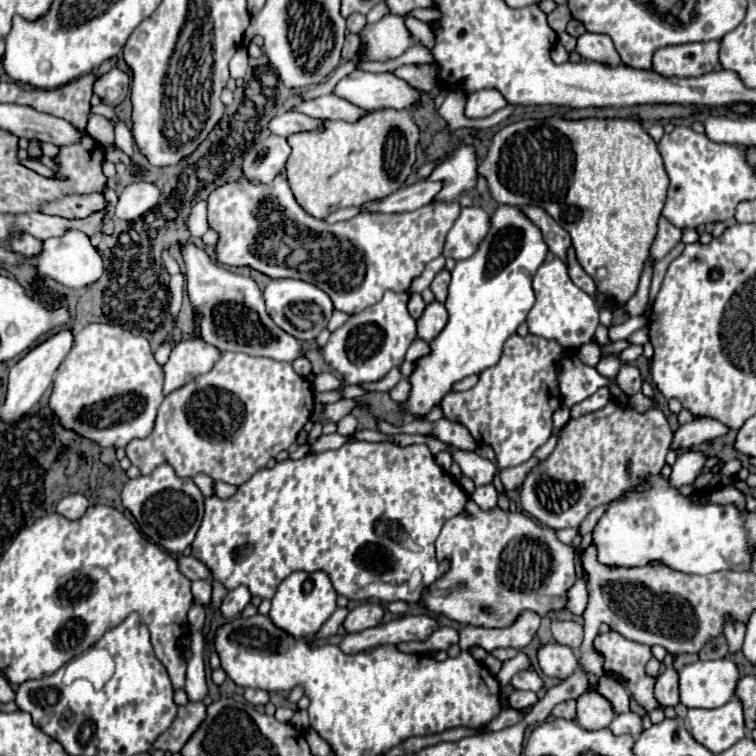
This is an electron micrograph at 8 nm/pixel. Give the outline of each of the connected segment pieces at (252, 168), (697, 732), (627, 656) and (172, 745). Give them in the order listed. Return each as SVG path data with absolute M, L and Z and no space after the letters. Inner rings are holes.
M268 136L250 146L244 158L244 176L270 184L278 172L284 172L286 158L290 156L290 144L282 136Z
M736 698L714 710L690 708L688 720L692 736L714 754L728 750L732 744L744 738L746 732L744 710Z
M610 630L608 634L598 634L596 636L594 650L600 652L600 656L604 656L604 672L606 674L614 674L614 676L622 676L624 686L628 688L628 692L634 696L634 700L640 706L644 706L646 710L660 708L660 704L656 704L656 698L654 698L656 678L646 674L646 662L652 658L650 646L644 646L644 644L638 644L638 642L632 642L632 640L626 640L618 632L612 632Z
M188 702L184 706L178 706L178 714L172 726L156 738L156 744L152 744L150 750L178 752L192 736L192 732L198 728L198 724L204 720L204 716L206 716L206 706L202 702Z

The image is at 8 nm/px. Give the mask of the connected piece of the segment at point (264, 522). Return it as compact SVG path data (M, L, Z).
M352 440L352 442L346 442L344 446L340 446L338 450L326 450L320 454L306 454L300 460L286 458L286 460L278 462L274 468L260 468L258 472L252 474L252 478L248 482L240 484L236 488L236 492L226 500L218 498L218 496L206 498L206 512L204 512L204 520L200 524L200 530L192 542L192 556L196 556L200 562L204 562L212 570L212 580L222 582L228 590L244 584L250 588L252 596L260 596L260 598L272 598L276 588L280 586L280 582L286 580L292 572L308 572L308 574L324 572L324 574L328 574L334 590L340 592L340 596L346 596L348 600L358 600L358 602L374 600L380 604L404 600L408 604L414 604L420 600L420 592L424 592L424 588L428 588L428 584L432 584L432 580L438 580L440 576L444 576L444 568L448 568L448 560L442 560L442 562L436 560L436 536L440 534L446 520L456 516L456 512L464 512L466 502L468 502L466 492L460 488L460 484L456 480L452 480L452 476L448 472L444 472L436 464L436 460L426 444L398 446L394 442Z

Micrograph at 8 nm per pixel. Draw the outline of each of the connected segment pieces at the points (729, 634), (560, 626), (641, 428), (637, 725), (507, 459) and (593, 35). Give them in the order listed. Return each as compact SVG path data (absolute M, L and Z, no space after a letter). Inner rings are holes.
M724 616L724 636L728 640L730 652L736 652L742 648L742 640L744 640L744 624L740 624L738 620L732 620L732 616Z
M552 620L552 636L558 644L564 644L576 650L582 644L584 628L574 620Z
M608 402L604 408L566 424L556 450L524 480L522 508L548 528L578 528L590 510L620 498L624 488L632 484L632 476L660 472L670 442L672 430L658 408L638 412L630 404ZM628 464L632 464L632 476L628 476Z
M626 712L626 714L618 714L612 724L610 730L614 734L630 734L634 738L638 738L642 734L642 718L636 712Z
M512 334L502 358L496 366L486 368L474 388L466 392L450 392L440 404L444 418L468 428L472 438L494 448L499 469L526 462L552 434L552 414L560 406L558 364L564 360L566 348L556 340L546 340L534 334Z
M584 32L578 38L574 52L578 52L582 58L586 58L590 62L620 66L620 56L614 50L610 36L604 36L604 34L598 34L598 32Z

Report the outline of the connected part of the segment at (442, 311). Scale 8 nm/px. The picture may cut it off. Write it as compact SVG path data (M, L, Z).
M434 300L424 308L420 320L416 322L416 336L430 342L446 326L446 322L448 322L448 314L444 304Z

